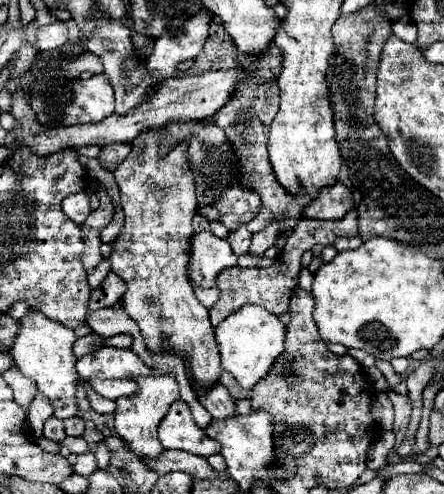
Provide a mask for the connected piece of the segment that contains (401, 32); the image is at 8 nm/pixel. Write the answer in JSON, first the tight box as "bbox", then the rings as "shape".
{"bbox":[391,16,417,43],"shape":[[[408,16],[394,21],[391,25],[392,34],[406,43],[415,43],[417,41],[417,28],[413,23]]]}

